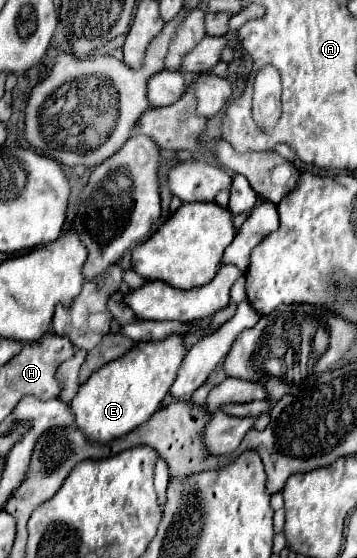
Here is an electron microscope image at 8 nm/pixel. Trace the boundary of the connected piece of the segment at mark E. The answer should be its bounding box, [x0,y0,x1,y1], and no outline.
[69,335,185,443]

